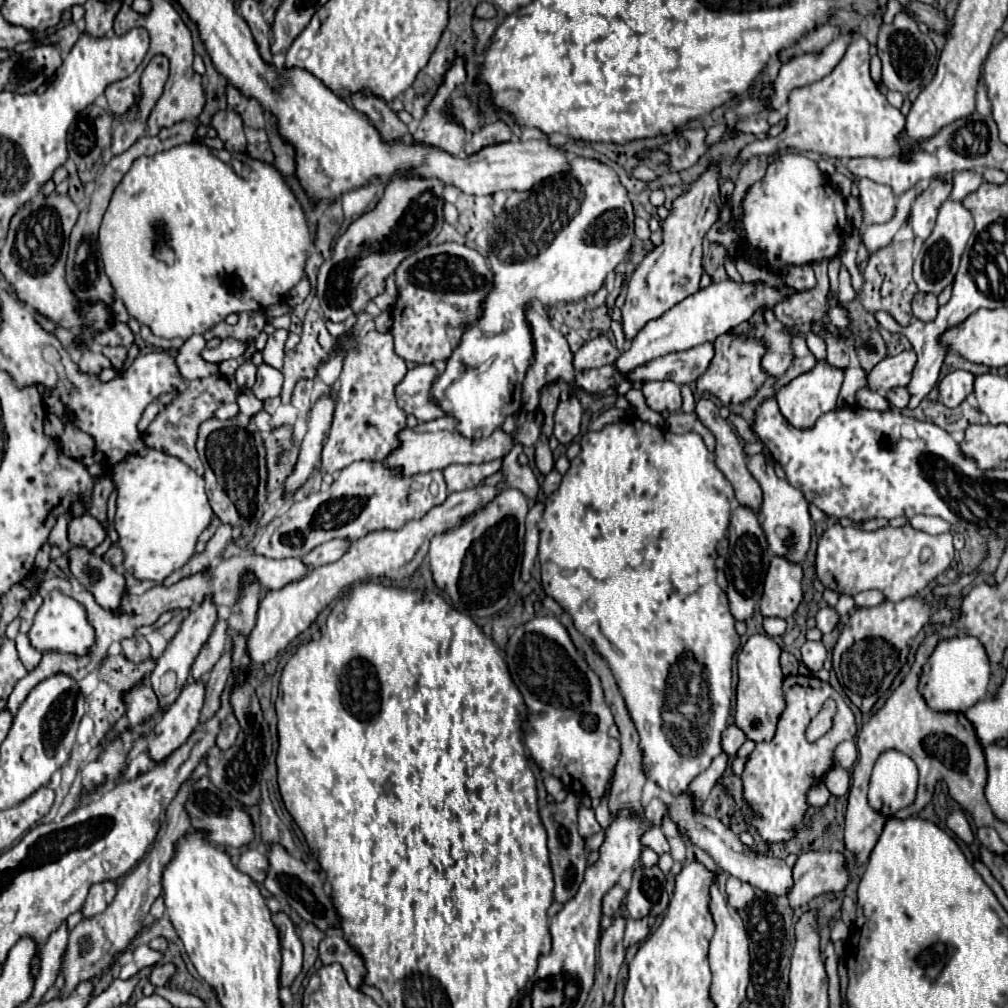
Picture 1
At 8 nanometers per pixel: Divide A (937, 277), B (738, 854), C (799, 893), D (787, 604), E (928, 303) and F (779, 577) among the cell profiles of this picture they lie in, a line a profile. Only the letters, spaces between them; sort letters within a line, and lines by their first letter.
A
B
C
D F
E

